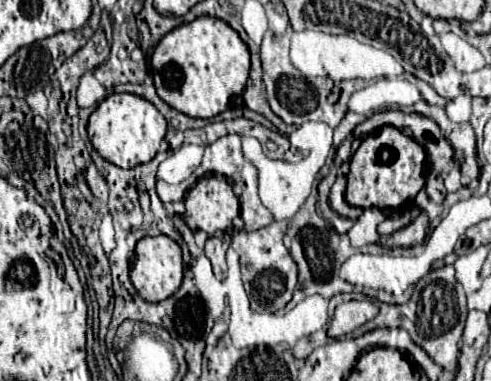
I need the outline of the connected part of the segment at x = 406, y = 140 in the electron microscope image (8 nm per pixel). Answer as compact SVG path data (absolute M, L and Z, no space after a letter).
M384 126L370 136L366 136L360 148L350 158L350 172L348 172L348 188L346 200L358 208L376 206L384 214L394 210L402 204L414 200L414 196L424 188L428 174L426 152L424 148L402 130L394 126Z

